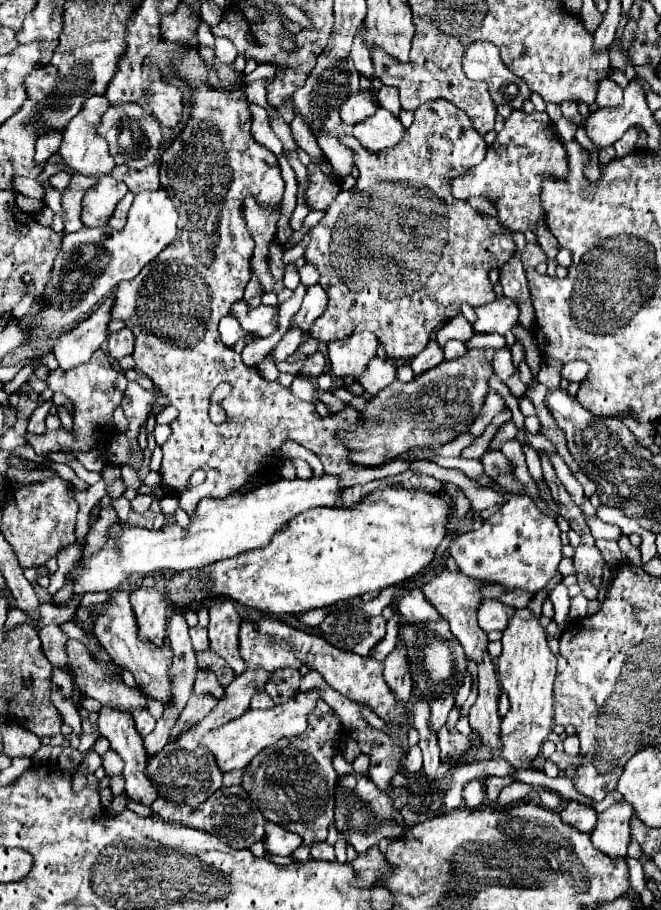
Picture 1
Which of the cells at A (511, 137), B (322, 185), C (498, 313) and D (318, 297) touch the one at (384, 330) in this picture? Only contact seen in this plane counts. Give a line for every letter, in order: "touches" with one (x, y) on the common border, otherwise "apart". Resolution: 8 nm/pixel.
A: touches (464, 175)
B: touches (333, 200)
C: touches (486, 303)
D: touches (326, 305)

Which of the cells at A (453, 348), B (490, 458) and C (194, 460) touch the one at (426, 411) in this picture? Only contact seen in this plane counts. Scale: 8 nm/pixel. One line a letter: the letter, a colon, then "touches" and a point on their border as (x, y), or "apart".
A: touches (457, 357)
B: apart
C: touches (346, 445)

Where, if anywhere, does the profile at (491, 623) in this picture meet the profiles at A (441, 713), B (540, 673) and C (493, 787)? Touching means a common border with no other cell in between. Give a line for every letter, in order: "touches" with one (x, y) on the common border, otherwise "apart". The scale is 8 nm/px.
A: apart
B: touches (508, 620)
C: apart

